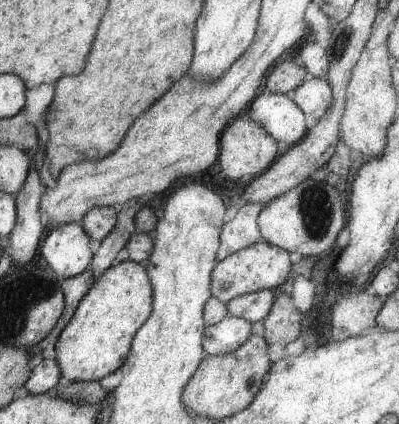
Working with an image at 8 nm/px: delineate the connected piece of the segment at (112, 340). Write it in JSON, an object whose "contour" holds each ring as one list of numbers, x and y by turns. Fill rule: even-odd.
{"contour":[[127,260,109,267,94,280,71,320,60,332,56,342,56,358,40,359,33,363,26,389,31,395,47,393,56,390,61,376,72,383,94,381,119,370,131,350,133,336,152,314,153,294,154,287,144,265]]}

